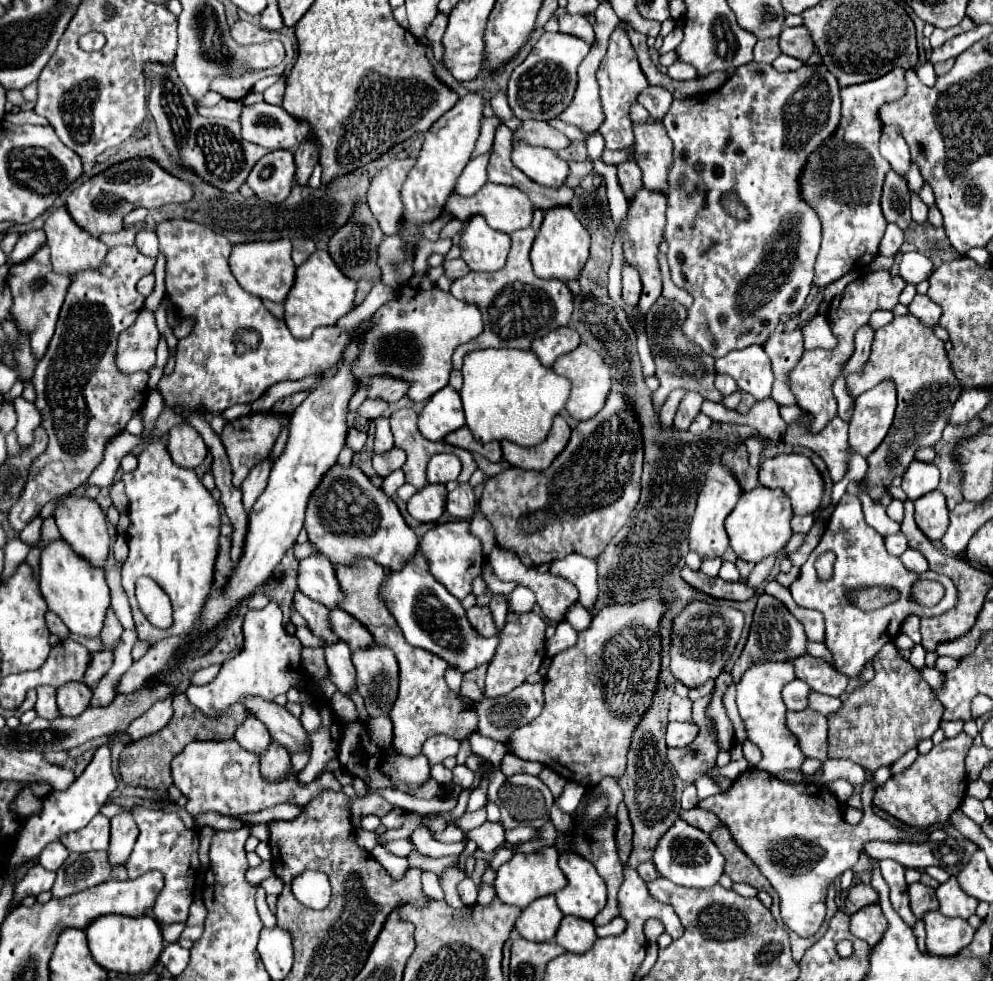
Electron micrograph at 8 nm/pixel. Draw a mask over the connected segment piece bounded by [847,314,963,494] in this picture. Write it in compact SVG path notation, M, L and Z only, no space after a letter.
M905 314L895 316L895 320L875 332L873 348L869 360L863 364L861 372L853 372L847 376L847 388L851 396L859 396L861 392L877 386L883 378L893 380L897 384L897 416L889 428L885 440L869 454L867 464L869 470L865 478L859 482L859 490L869 494L873 486L889 488L895 476L903 476L907 466L913 462L915 452L925 446L935 446L941 438L943 428L947 426L953 404L963 392L959 382L955 382L953 372L949 368L947 352L943 342L933 334L929 326L925 326L917 316Z

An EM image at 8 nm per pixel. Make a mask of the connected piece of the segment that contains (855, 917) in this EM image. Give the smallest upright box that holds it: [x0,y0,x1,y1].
[851,904,887,946]

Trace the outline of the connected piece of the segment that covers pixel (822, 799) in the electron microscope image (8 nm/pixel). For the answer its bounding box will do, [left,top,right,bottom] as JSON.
[697,768,927,938]

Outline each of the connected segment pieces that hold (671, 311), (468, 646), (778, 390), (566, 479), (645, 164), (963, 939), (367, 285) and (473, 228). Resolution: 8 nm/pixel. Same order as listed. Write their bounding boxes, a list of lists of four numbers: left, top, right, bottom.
[[647,296,723,410],[379,550,506,672],[763,330,803,404],[479,394,643,566],[633,122,673,192],[925,912,975,956],[329,202,383,304],[461,216,511,272]]

